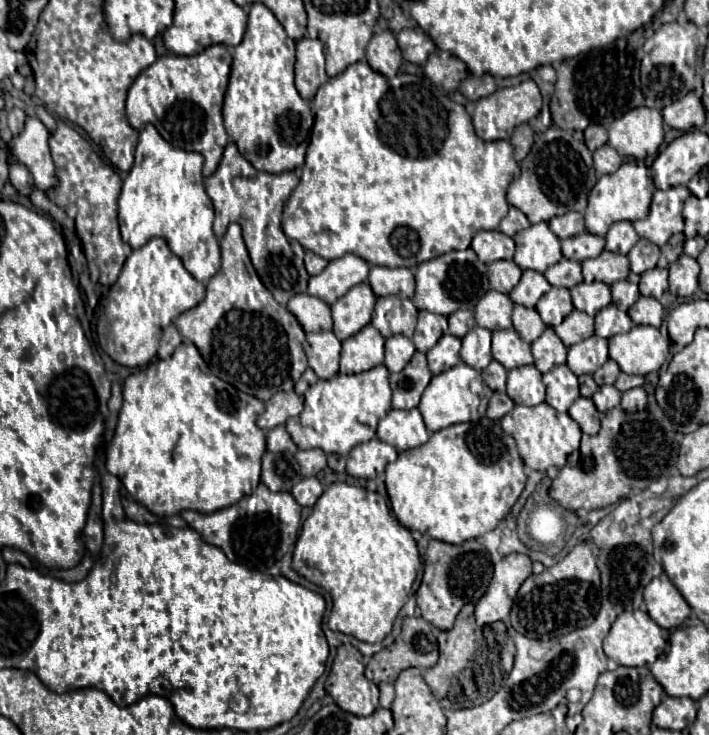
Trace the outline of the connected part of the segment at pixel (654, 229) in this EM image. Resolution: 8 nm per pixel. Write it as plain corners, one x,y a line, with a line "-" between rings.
674,186
672,190
656,190
650,214
634,222
634,230
638,232
638,236
654,242
656,246
664,246
672,234
682,232
682,206
688,196
690,190
686,186

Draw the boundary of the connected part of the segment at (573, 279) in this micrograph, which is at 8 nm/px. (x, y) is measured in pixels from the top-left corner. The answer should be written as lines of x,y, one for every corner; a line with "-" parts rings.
562,258
558,264
550,266
550,268
544,272
544,278
546,278
552,286
572,288
572,286
576,286
576,284
582,282
580,262
576,262
576,260
568,260
568,258

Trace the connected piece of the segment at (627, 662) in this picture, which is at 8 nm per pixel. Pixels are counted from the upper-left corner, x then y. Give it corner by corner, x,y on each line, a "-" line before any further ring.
630,610
622,612
616,622
612,624
608,636
604,638
604,652
610,660
614,660
620,666
646,666
652,664
666,648
666,640
662,634
662,628
642,610

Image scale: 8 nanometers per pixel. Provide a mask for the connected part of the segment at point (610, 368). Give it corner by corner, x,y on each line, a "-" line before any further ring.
608,360
600,370
594,372
594,380
598,386
604,386
604,384
614,384
616,378
620,374
620,366
614,362
614,360

